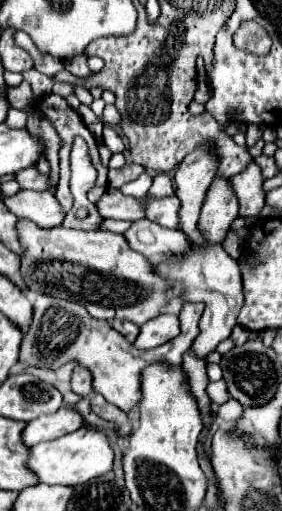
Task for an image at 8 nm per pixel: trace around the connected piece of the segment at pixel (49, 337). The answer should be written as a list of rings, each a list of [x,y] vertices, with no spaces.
[[[38,295],[34,301],[34,317],[24,333],[22,345],[20,345],[20,357],[18,361],[28,363],[30,367],[40,369],[58,369],[64,363],[76,361],[82,367],[88,367],[92,373],[92,389],[100,393],[108,403],[116,405],[122,411],[128,411],[132,405],[140,401],[140,371],[146,365],[152,365],[156,361],[168,361],[170,365],[180,365],[182,355],[190,349],[194,337],[198,335],[198,321],[204,311],[204,303],[184,303],[180,309],[180,329],[182,333],[148,351],[136,349],[132,343],[128,343],[118,331],[112,329],[108,321],[92,319],[84,307],[78,303],[56,299],[50,295]]]

